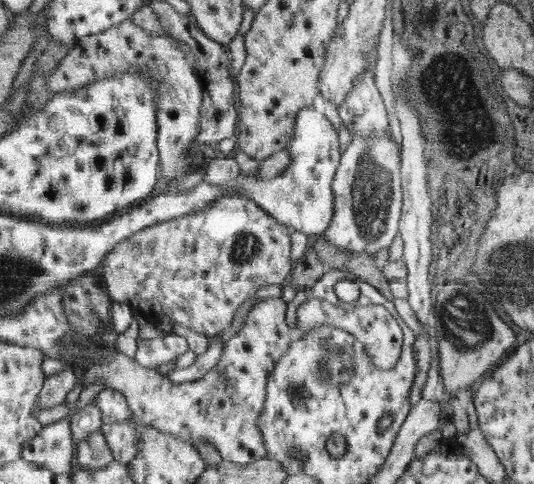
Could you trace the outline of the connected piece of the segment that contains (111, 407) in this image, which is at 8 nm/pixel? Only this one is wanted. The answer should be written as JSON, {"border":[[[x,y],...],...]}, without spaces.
{"border":[[[110,388],[100,390],[94,395],[92,404],[102,410],[102,418],[106,425],[134,421],[134,411],[127,404],[127,399],[117,390]]]}

